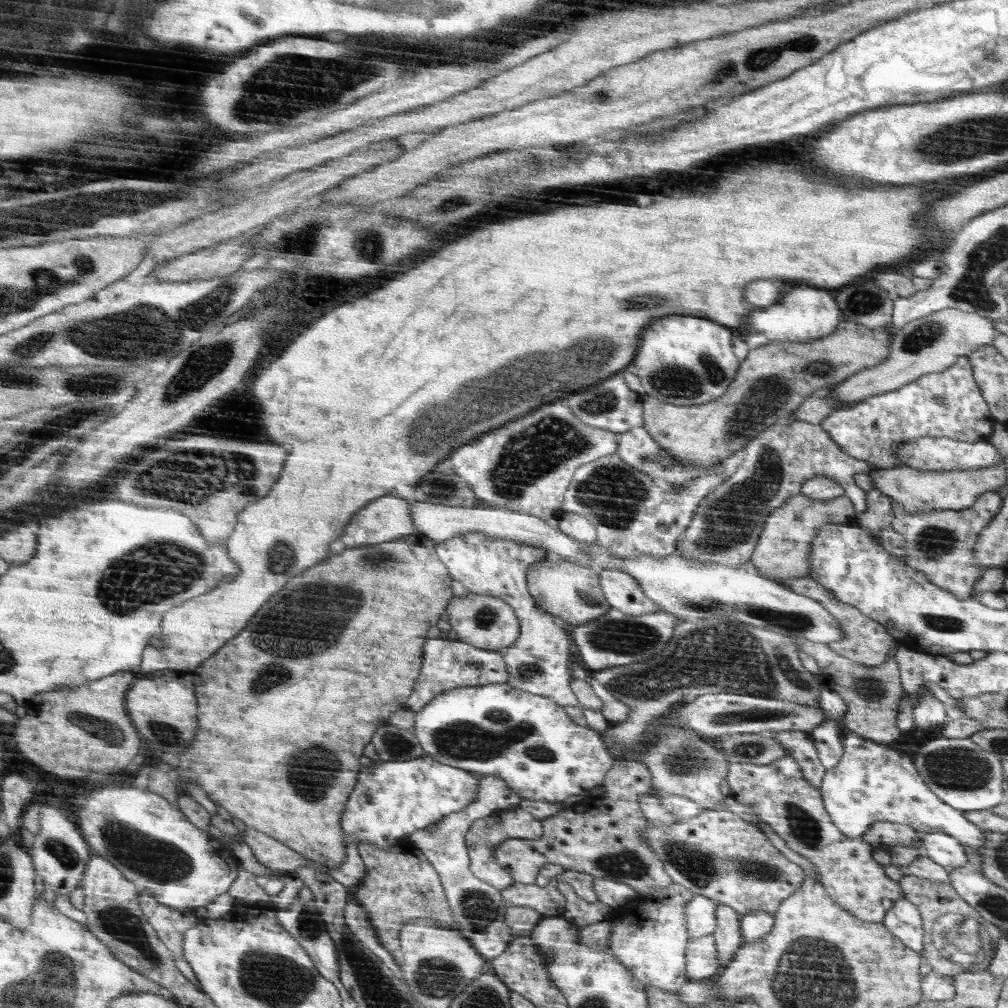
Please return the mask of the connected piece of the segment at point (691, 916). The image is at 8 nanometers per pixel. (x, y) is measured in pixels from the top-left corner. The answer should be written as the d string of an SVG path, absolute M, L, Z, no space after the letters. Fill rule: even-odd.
M693 894L685 907L686 926L689 940L713 934L717 925L717 907L719 903L700 894Z

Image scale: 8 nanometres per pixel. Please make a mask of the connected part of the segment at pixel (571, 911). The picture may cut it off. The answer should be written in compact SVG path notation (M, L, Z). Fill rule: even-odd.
M558 881L556 888L566 900L563 917L578 928L605 920L615 913L612 908L602 902L588 903L581 900L568 883Z

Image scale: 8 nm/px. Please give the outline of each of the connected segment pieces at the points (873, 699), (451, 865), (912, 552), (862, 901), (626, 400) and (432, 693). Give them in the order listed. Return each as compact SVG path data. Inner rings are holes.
M797 639L796 644L802 652L815 658L819 664L821 684L834 690L846 702L846 712L841 725L844 730L852 731L864 739L884 744L884 746L888 746L902 737L896 724L896 715L903 688L899 669L894 660L896 649L902 644L896 642L894 650L888 654L888 660L884 662L884 665L875 668L857 664L858 662L854 662L850 658L836 654L829 644L804 639Z
M481 775L478 783L479 792L476 793L476 801L472 801L472 804L464 809L450 813L436 821L432 829L426 828L412 833L408 836L407 841L412 842L415 848L421 850L428 862L431 862L431 866L438 872L448 907L455 919L456 931L490 962L508 950L515 933L504 922L507 906L503 902L500 890L477 878L470 868L471 859L466 843L466 834L476 820L491 816L500 809L517 806L522 798L518 794L514 794L508 788L508 784L496 776Z
M996 491L981 494L972 506L962 510L932 510L930 514L918 512L908 514L902 504L892 501L894 520L891 527L905 539L906 565L926 574L926 577L944 587L956 597L967 599L974 593L976 581L986 570L980 570L976 562L976 541L984 528L990 526L993 518L1002 508L1002 496Z
M784 756L768 765L752 764L752 762L734 763L728 768L726 780L730 787L729 796L742 804L750 805L754 813L762 821L767 822L792 850L805 856L821 875L819 879L821 886L826 888L830 898L847 911L847 914L860 918L864 922L882 922L884 918L884 908L880 906L882 898L888 898L893 902L906 899L900 883L886 876L885 866L875 860L872 845L866 841L864 835L856 838L848 837L832 822L820 790L804 779L802 766L795 759Z
M618 374L616 378L607 378L592 390L584 394L574 394L568 398L568 406L572 406L573 414L593 428L602 428L615 434L623 434L631 429L643 427L643 402L642 396L628 388L624 378Z
M443 634L428 640L428 648L424 652L426 654L423 654L423 671L415 683L414 692L406 706L411 711L422 710L432 701L432 698L436 698L444 690L507 682L506 662L504 662L502 651L484 650L459 639L447 638Z

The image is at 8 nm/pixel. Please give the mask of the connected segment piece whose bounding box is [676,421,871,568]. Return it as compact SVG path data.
M792 421L791 424L788 425L775 425L770 429L763 431L760 435L752 438L750 442L747 443L747 446L744 446L744 449L741 451L743 456L743 460L740 462L738 469L728 480L724 481L722 485L719 485L716 491L707 494L704 497L703 505L700 505L699 509L696 509L696 516L691 517L690 525L687 527L687 530L684 530L683 540L676 541L676 547L680 546L682 548L681 556L684 558L690 558L690 560L694 560L694 562L704 562L704 564L724 564L724 566L730 566L730 568L737 568L736 566L740 566L740 564L744 564L744 562L748 562L751 560L751 554L755 550L755 546L759 542L759 538L763 533L763 530L768 522L768 518L772 513L775 512L776 509L780 509L788 500L792 497L795 497L797 494L801 493L804 482L811 480L811 478L818 477L820 475L826 475L832 479L836 479L840 483L840 485L844 486L844 490L846 492L843 494L847 496L854 502L854 507L856 510L856 515L859 516L862 512L866 512L866 493L861 488L858 488L856 484L854 484L854 476L858 473L868 473L871 471L871 467L867 460L856 459L855 456L848 455L847 452L843 451L843 448L832 439L832 436L829 435L827 430L824 430L820 425L812 425L808 422L795 422Z

